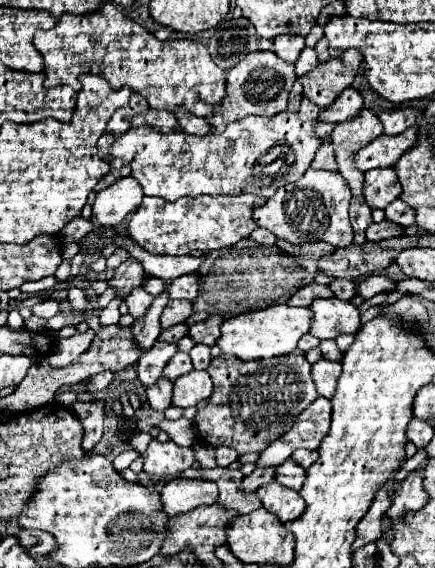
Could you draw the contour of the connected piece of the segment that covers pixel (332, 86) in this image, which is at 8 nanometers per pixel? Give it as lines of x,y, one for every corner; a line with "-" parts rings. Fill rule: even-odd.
345,50
341,56
321,62
309,74
297,78
291,96
289,96
289,110
297,110
301,98
309,98
317,106
331,106
335,98
353,84
357,70
363,62
363,54
359,50

